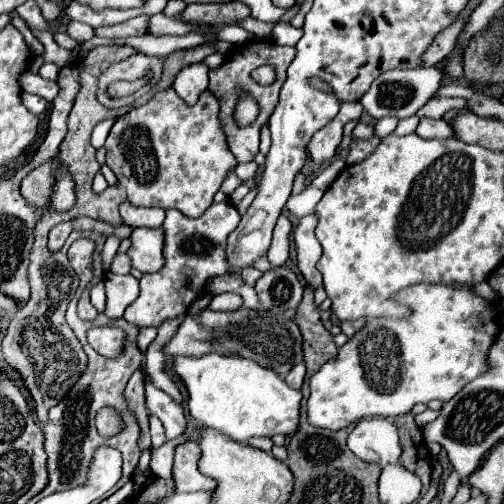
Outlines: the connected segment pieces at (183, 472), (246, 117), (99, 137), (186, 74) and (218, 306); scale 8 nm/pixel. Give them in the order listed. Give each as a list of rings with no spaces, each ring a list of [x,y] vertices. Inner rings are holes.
[[[189,440],[181,446],[177,446],[175,452],[175,464],[173,464],[173,478],[177,484],[177,492],[213,492],[217,482],[205,474],[199,472],[199,444],[195,440]]]
[[[241,94],[237,104],[235,104],[235,110],[233,110],[233,118],[237,120],[237,124],[241,126],[249,126],[253,124],[253,120],[257,118],[257,112],[259,112],[259,104],[253,100],[253,96],[249,94]]]
[[[103,120],[103,122],[99,122],[99,124],[95,126],[95,130],[93,130],[93,136],[91,136],[91,146],[93,146],[95,150],[103,148],[103,144],[105,144],[105,138],[107,138],[107,134],[109,134],[111,126],[113,126],[113,120]]]
[[[191,64],[189,68],[183,68],[175,82],[173,82],[173,90],[177,92],[177,96],[185,102],[185,104],[195,104],[201,96],[201,92],[207,90],[209,78],[207,78],[209,68],[205,64]]]
[[[217,294],[217,296],[211,298],[209,308],[211,310],[223,310],[223,312],[227,312],[227,310],[241,308],[241,304],[243,304],[243,300],[237,294]]]

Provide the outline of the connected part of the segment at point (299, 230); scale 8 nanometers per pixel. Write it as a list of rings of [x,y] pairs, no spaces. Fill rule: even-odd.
[[[315,212],[299,218],[295,228],[293,228],[293,240],[297,246],[299,272],[303,274],[303,278],[313,288],[319,288],[321,286],[321,274],[315,268],[315,264],[321,258],[321,244],[315,238],[315,232],[313,232],[315,226],[317,226],[317,214]]]

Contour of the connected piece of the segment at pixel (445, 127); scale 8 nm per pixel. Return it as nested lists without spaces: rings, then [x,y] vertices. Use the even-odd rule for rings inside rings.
[[[421,118],[417,126],[417,134],[421,138],[453,138],[453,126],[445,120],[433,120],[433,118]]]

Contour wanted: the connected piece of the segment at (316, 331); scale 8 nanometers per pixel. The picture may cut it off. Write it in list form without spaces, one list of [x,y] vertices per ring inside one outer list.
[[[309,284],[305,286],[305,294],[301,304],[297,306],[295,322],[303,334],[303,354],[307,364],[307,376],[303,384],[303,400],[307,400],[307,384],[309,378],[331,358],[337,356],[337,346],[333,342],[333,336],[323,328],[319,318],[319,308],[313,300],[313,288]]]

